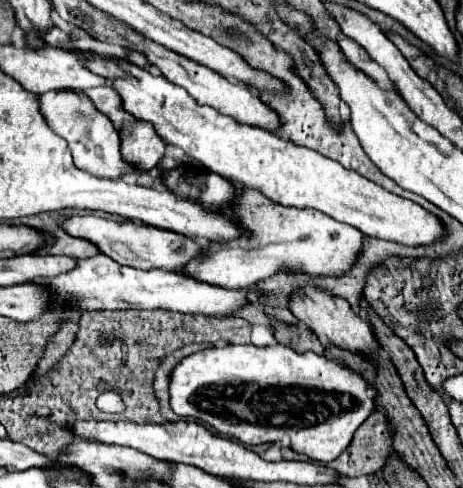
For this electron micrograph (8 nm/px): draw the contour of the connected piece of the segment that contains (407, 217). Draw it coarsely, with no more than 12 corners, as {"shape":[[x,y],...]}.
{"shape":[[73,44],[131,116],[167,144],[283,206],[365,236],[431,244],[445,228],[411,200],[199,104],[131,62]]}

